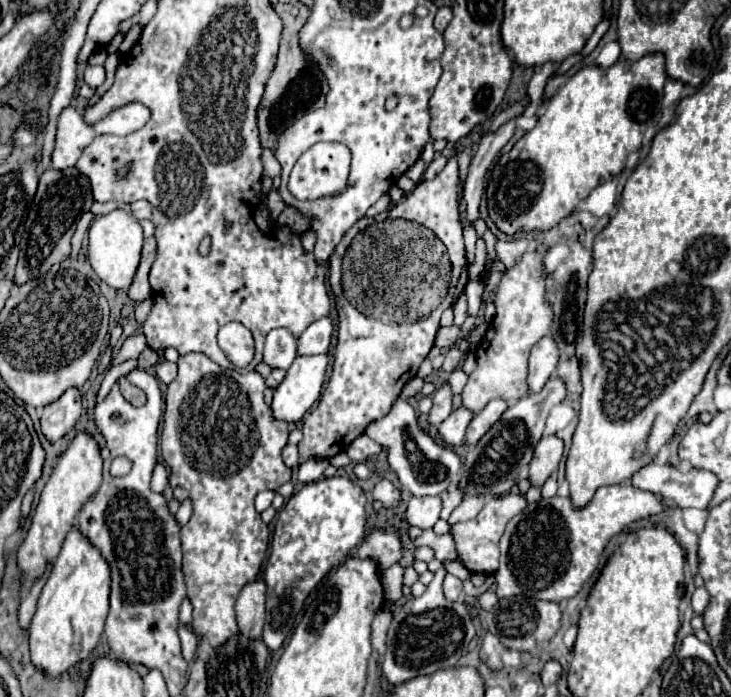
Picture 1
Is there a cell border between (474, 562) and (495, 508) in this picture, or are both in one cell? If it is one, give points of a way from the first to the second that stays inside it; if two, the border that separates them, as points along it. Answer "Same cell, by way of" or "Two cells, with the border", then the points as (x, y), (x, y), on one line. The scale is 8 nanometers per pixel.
Same cell, by way of (469, 550), (489, 515)

